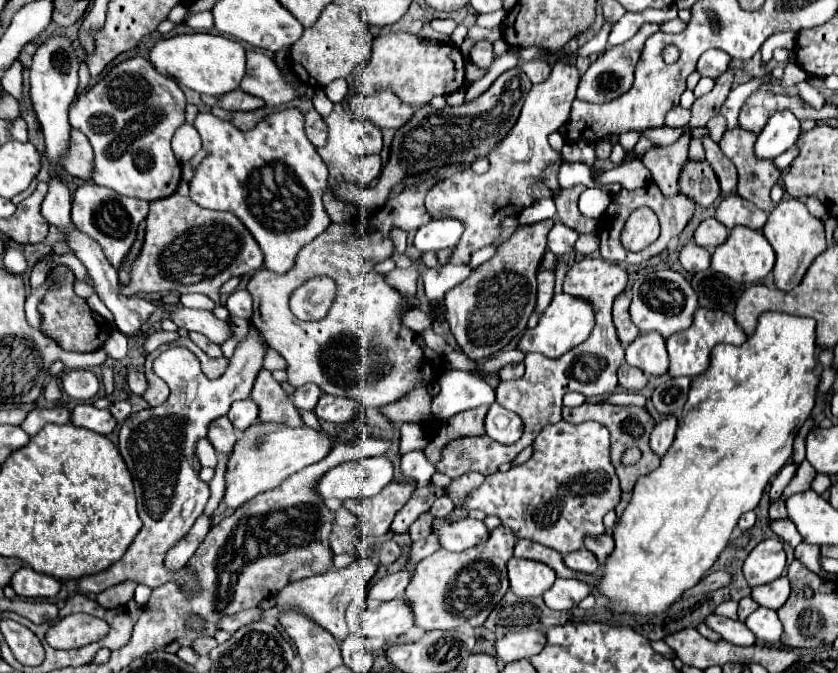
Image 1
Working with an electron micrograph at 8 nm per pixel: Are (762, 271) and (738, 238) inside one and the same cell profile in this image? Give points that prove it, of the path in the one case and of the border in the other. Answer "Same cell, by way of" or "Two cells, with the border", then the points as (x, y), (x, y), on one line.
Same cell, by way of (745, 257)

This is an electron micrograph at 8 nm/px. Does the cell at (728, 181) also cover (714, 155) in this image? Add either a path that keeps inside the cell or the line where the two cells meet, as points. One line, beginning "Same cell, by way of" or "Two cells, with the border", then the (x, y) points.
Same cell, by way of (718, 170)

